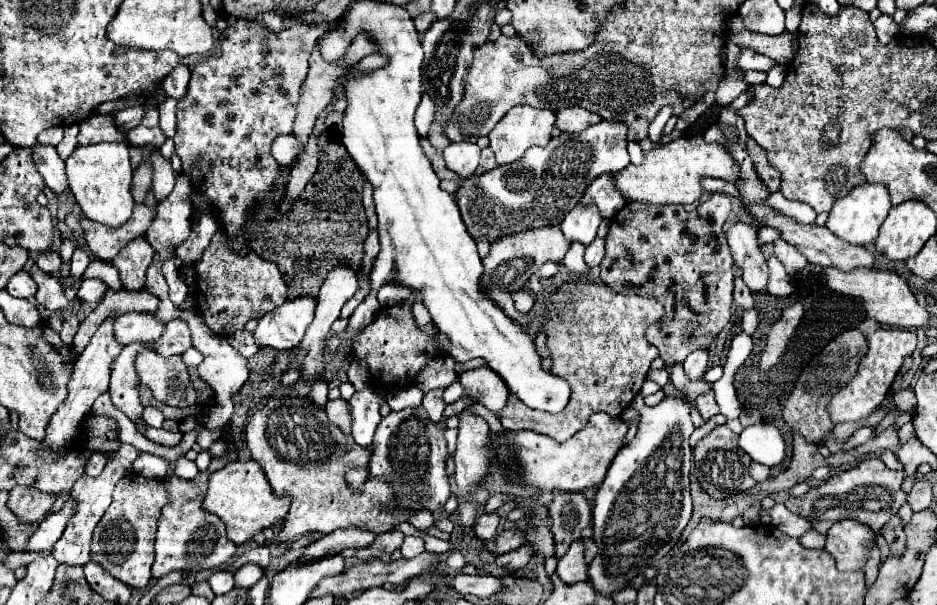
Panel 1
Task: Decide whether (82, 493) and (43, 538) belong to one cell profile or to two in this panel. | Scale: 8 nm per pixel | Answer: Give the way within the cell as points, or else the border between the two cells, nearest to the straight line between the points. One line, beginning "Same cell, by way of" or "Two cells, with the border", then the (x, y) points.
Two cells, with the border (53, 547), (63, 535), (68, 519), (72, 517), (75, 505), (75, 500), (72, 498)

